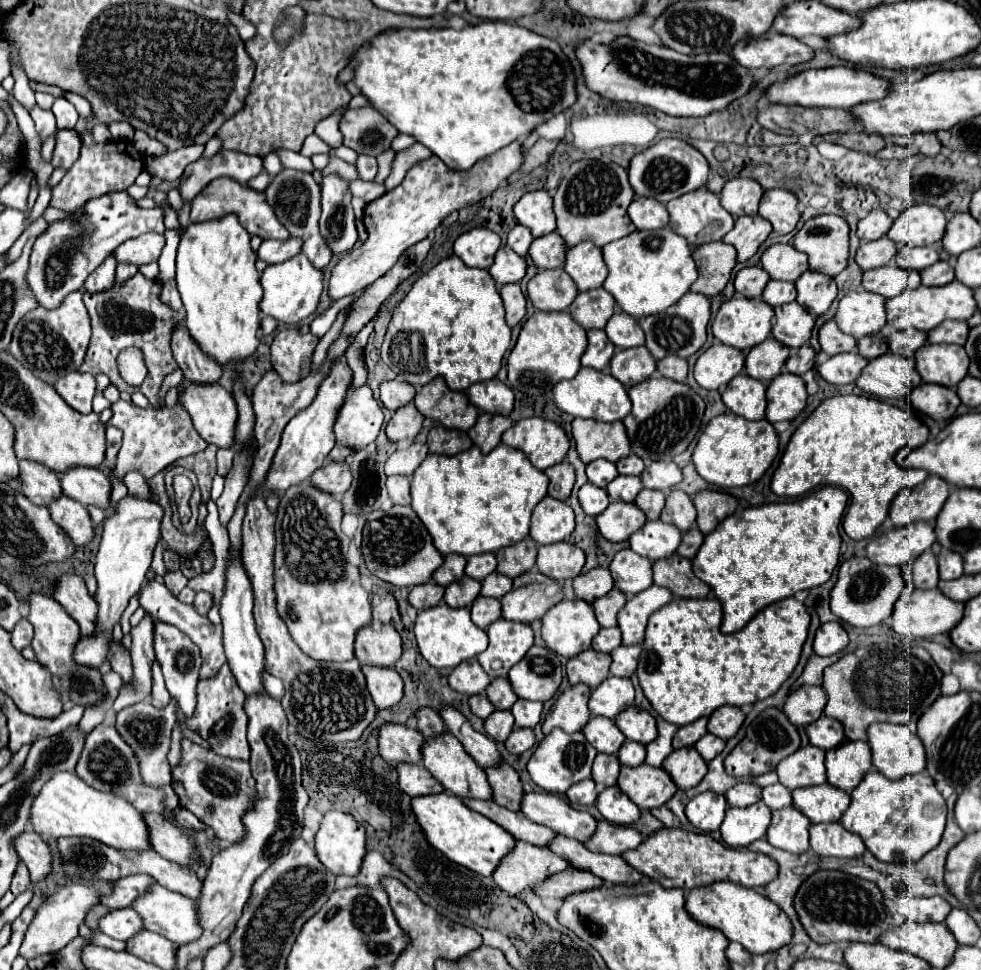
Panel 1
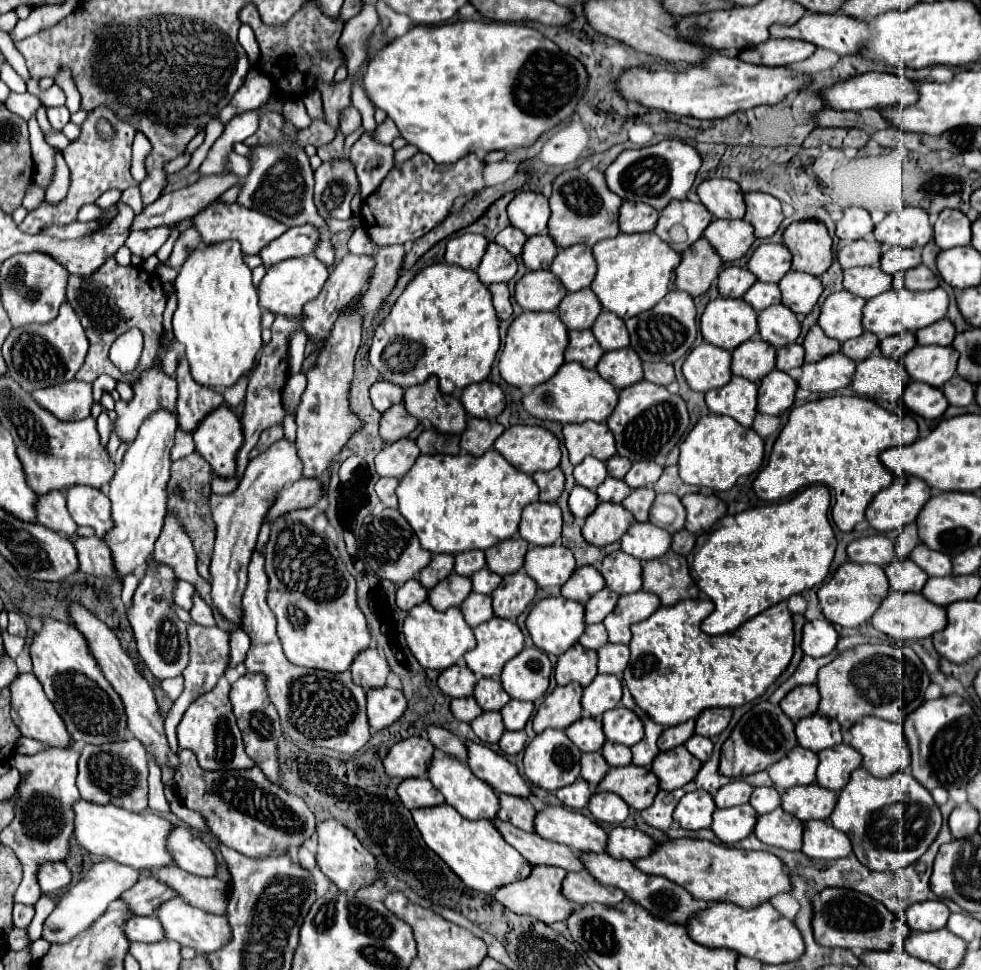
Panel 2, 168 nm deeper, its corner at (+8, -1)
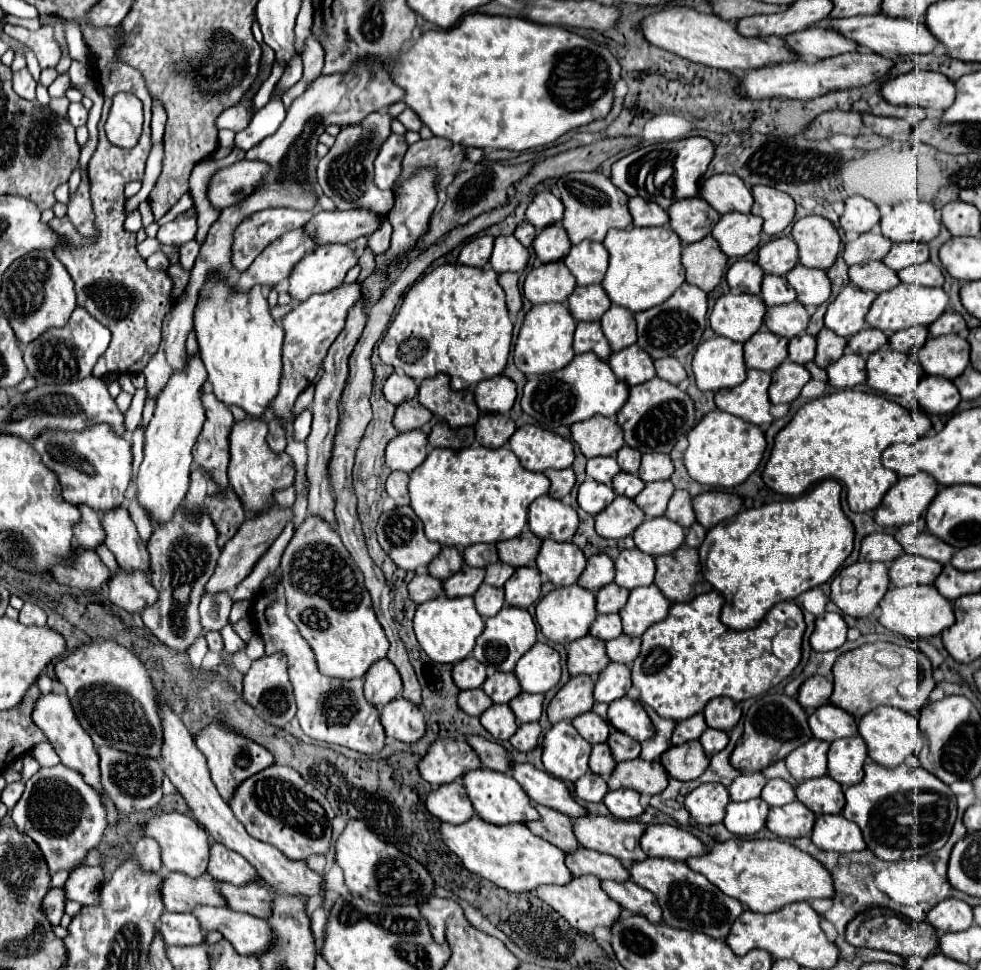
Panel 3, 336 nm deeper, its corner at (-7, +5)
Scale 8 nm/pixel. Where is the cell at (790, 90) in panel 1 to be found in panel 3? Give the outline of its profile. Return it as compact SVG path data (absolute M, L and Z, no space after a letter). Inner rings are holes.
M915 69L887 79L879 95L891 105L915 105L943 111L955 101L955 85L941 73Z

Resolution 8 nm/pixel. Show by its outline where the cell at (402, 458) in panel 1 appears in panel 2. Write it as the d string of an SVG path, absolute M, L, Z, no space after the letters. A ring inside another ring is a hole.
M400 439L396 443L388 443L376 455L376 471L380 477L404 477L414 461L418 459L420 449L412 439Z

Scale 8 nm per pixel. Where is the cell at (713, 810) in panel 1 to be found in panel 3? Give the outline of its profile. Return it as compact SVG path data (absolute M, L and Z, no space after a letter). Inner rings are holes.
M705 783L691 791L685 799L685 809L699 825L715 825L725 817L729 793L721 783Z

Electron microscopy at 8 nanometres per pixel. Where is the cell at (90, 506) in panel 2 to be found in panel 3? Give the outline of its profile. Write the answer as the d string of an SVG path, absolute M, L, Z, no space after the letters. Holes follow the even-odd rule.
M123 505L101 511L101 523L105 531L105 545L113 551L117 563L127 571L149 571L149 553L141 543L129 511Z

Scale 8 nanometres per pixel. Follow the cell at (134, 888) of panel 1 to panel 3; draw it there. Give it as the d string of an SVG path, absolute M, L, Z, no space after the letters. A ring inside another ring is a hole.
M167 873L161 883L161 897L167 911L187 913L193 905L225 905L209 875L187 877L185 873Z

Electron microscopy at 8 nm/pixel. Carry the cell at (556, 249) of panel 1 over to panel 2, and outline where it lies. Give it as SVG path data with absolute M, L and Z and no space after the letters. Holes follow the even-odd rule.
M542 233L542 235L528 237L528 241L524 243L522 261L524 261L528 271L550 269L556 253L558 253L558 247L556 247L554 239L548 233Z

